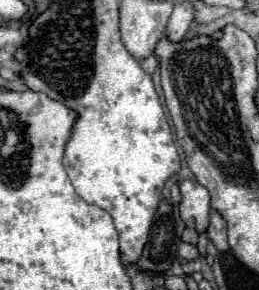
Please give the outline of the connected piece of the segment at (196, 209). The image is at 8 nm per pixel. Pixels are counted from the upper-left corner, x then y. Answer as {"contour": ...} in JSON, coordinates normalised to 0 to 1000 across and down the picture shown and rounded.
{"contour":[[[703,624],[695,631],[695,748],[703,762],[757,790],[764,803],[788,803],[803,790],[803,734],[811,734],[811,672],[764,624]]]}

